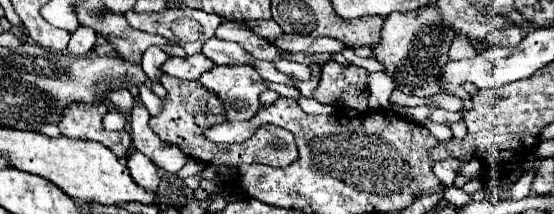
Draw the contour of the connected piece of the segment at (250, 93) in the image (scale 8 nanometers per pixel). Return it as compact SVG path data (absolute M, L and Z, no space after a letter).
M253 64L215 66L201 76L201 84L225 102L227 118L251 120L259 110L259 94L267 90L265 80L253 68Z

